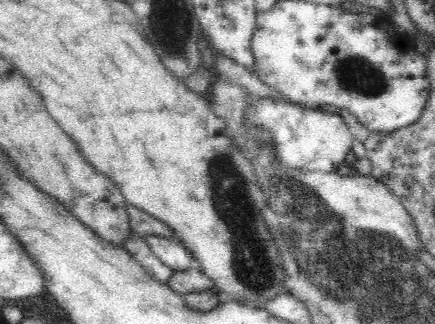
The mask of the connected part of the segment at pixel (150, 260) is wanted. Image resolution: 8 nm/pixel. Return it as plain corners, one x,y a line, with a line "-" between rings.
133,233
124,241
123,249
128,251
132,255
132,259
136,260
158,282
165,283
172,276
174,271
170,271
157,258
150,245
144,241
144,236

